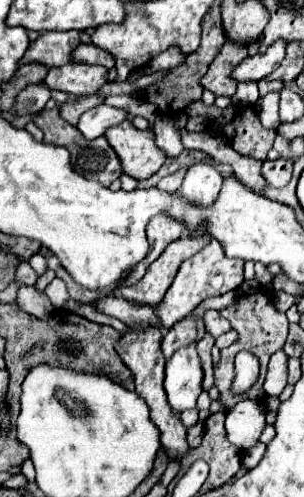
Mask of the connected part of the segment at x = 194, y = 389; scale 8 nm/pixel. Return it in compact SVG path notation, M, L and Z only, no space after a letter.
M195 318L198 328L196 341L178 349L166 361L166 379L164 389L168 395L168 403L176 411L196 409L196 399L202 393L202 367L196 353L196 343L204 337L204 321Z

